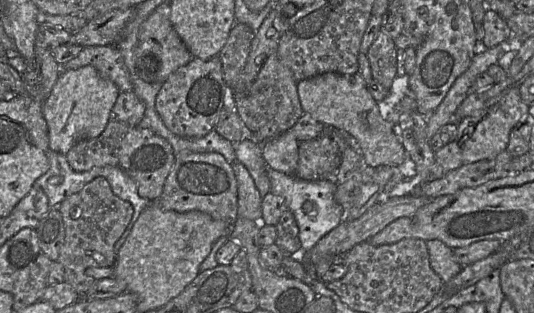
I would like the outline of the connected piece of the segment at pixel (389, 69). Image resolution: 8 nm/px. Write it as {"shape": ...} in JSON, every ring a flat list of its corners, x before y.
{"shape":[[380,30,367,52,372,77,390,89,397,76,397,48,391,36]]}

